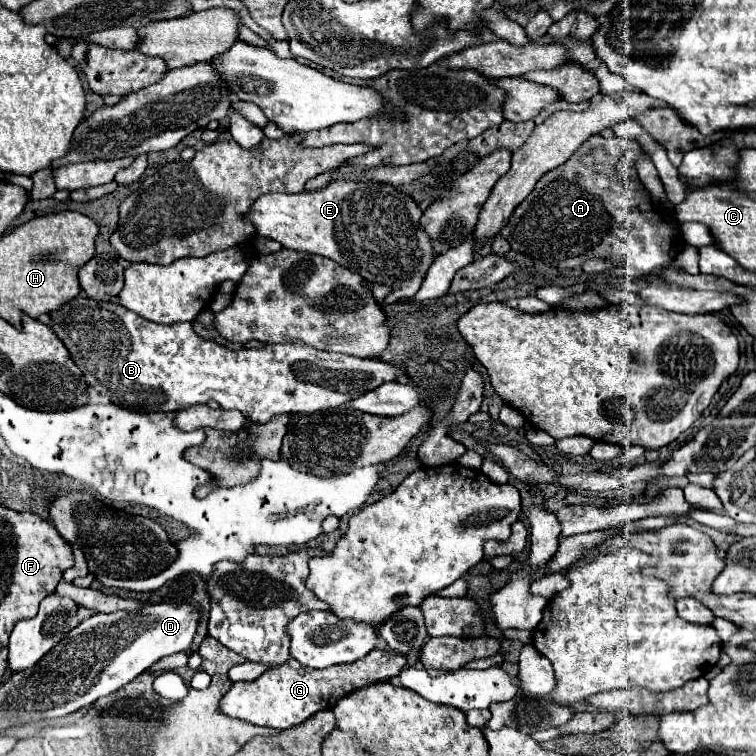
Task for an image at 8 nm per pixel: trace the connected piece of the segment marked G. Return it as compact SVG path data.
M373 649L371 653L367 653L363 659L355 663L343 663L335 667L331 665L327 669L307 669L299 661L287 659L283 665L267 669L261 677L253 681L233 683L231 691L227 691L225 697L221 699L221 709L223 713L237 719L245 719L253 725L263 725L283 731L303 723L307 717L311 717L317 711L333 709L341 697L361 687L399 675L403 663L405 663L403 655L395 651L381 651L381 649Z

